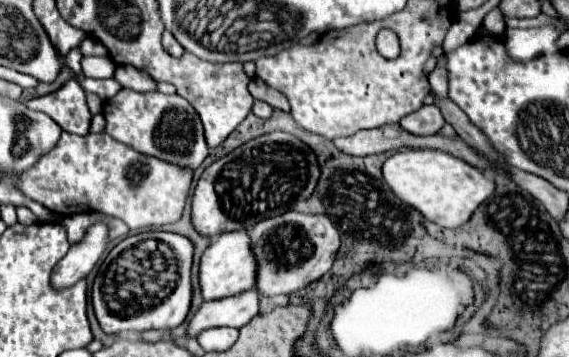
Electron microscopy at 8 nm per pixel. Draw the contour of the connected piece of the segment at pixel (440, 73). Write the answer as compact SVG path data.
M442 54L438 58L436 67L428 76L431 90L441 99L448 99L448 80L445 59L445 55Z

